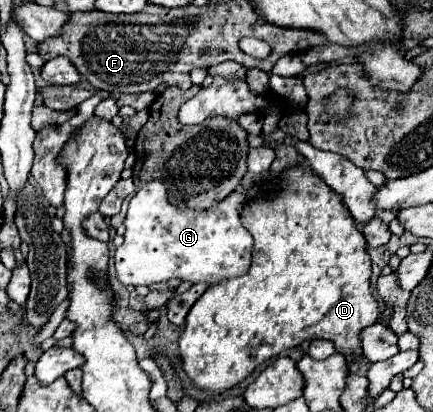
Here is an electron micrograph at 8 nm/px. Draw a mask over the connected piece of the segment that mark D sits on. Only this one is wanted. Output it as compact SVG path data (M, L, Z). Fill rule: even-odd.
M291 167L287 171L281 173L281 179L279 179L279 193L273 195L269 201L261 199L257 201L255 205L251 203L249 207L243 209L243 225L245 229L249 229L249 233L253 235L255 239L255 245L253 245L253 263L251 263L251 269L247 275L243 277L235 277L235 279L225 279L221 281L219 285L213 285L209 287L201 297L199 301L191 307L187 319L185 319L185 325L183 325L183 331L179 335L179 355L181 355L181 361L183 361L183 371L185 375L189 377L189 381L207 391L209 395L219 395L231 387L235 387L237 383L241 383L245 377L249 377L259 365L263 365L265 361L277 357L279 353L291 349L291 347L297 347L301 345L305 339L331 339L333 343L337 343L337 351L345 351L345 353L361 353L361 347L359 347L359 333L363 327L367 325L373 325L379 317L379 309L377 309L377 301L371 293L371 283L369 283L369 277L371 277L371 261L369 261L369 255L367 255L367 245L365 245L365 237L361 235L361 231L355 227L353 219L351 219L351 213L347 211L347 207L343 205L343 197L339 197L339 193L335 193L321 177L317 177L309 167Z

